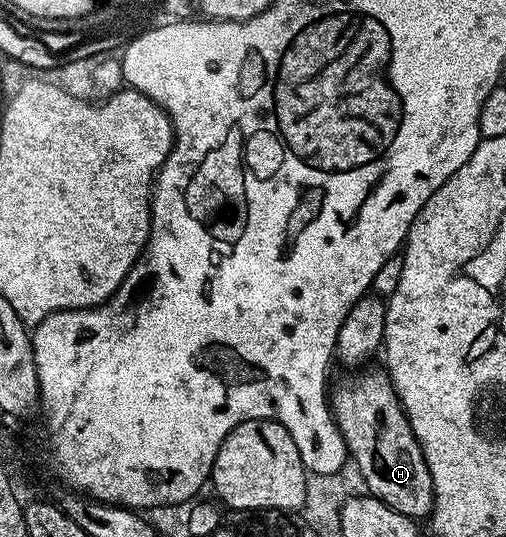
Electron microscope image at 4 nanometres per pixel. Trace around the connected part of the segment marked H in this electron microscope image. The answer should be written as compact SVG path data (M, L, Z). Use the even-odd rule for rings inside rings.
M355 370L352 376L347 376L339 385L332 387L329 392L329 403L331 406L331 414L335 418L335 425L341 430L341 434L347 443L347 450L352 461L355 461L360 467L361 474L364 475L364 480L367 483L367 492L370 495L376 496L381 502L385 502L393 510L397 510L401 514L412 518L430 517L431 508L435 505L435 491L433 490L433 478L429 474L429 466L423 457L421 446L417 442L417 438L411 429L411 423L407 421L407 415L403 412L403 407L399 405L399 395L395 393L395 388L391 385L391 377L387 375L386 371L379 370L379 372L363 372L367 370Z

